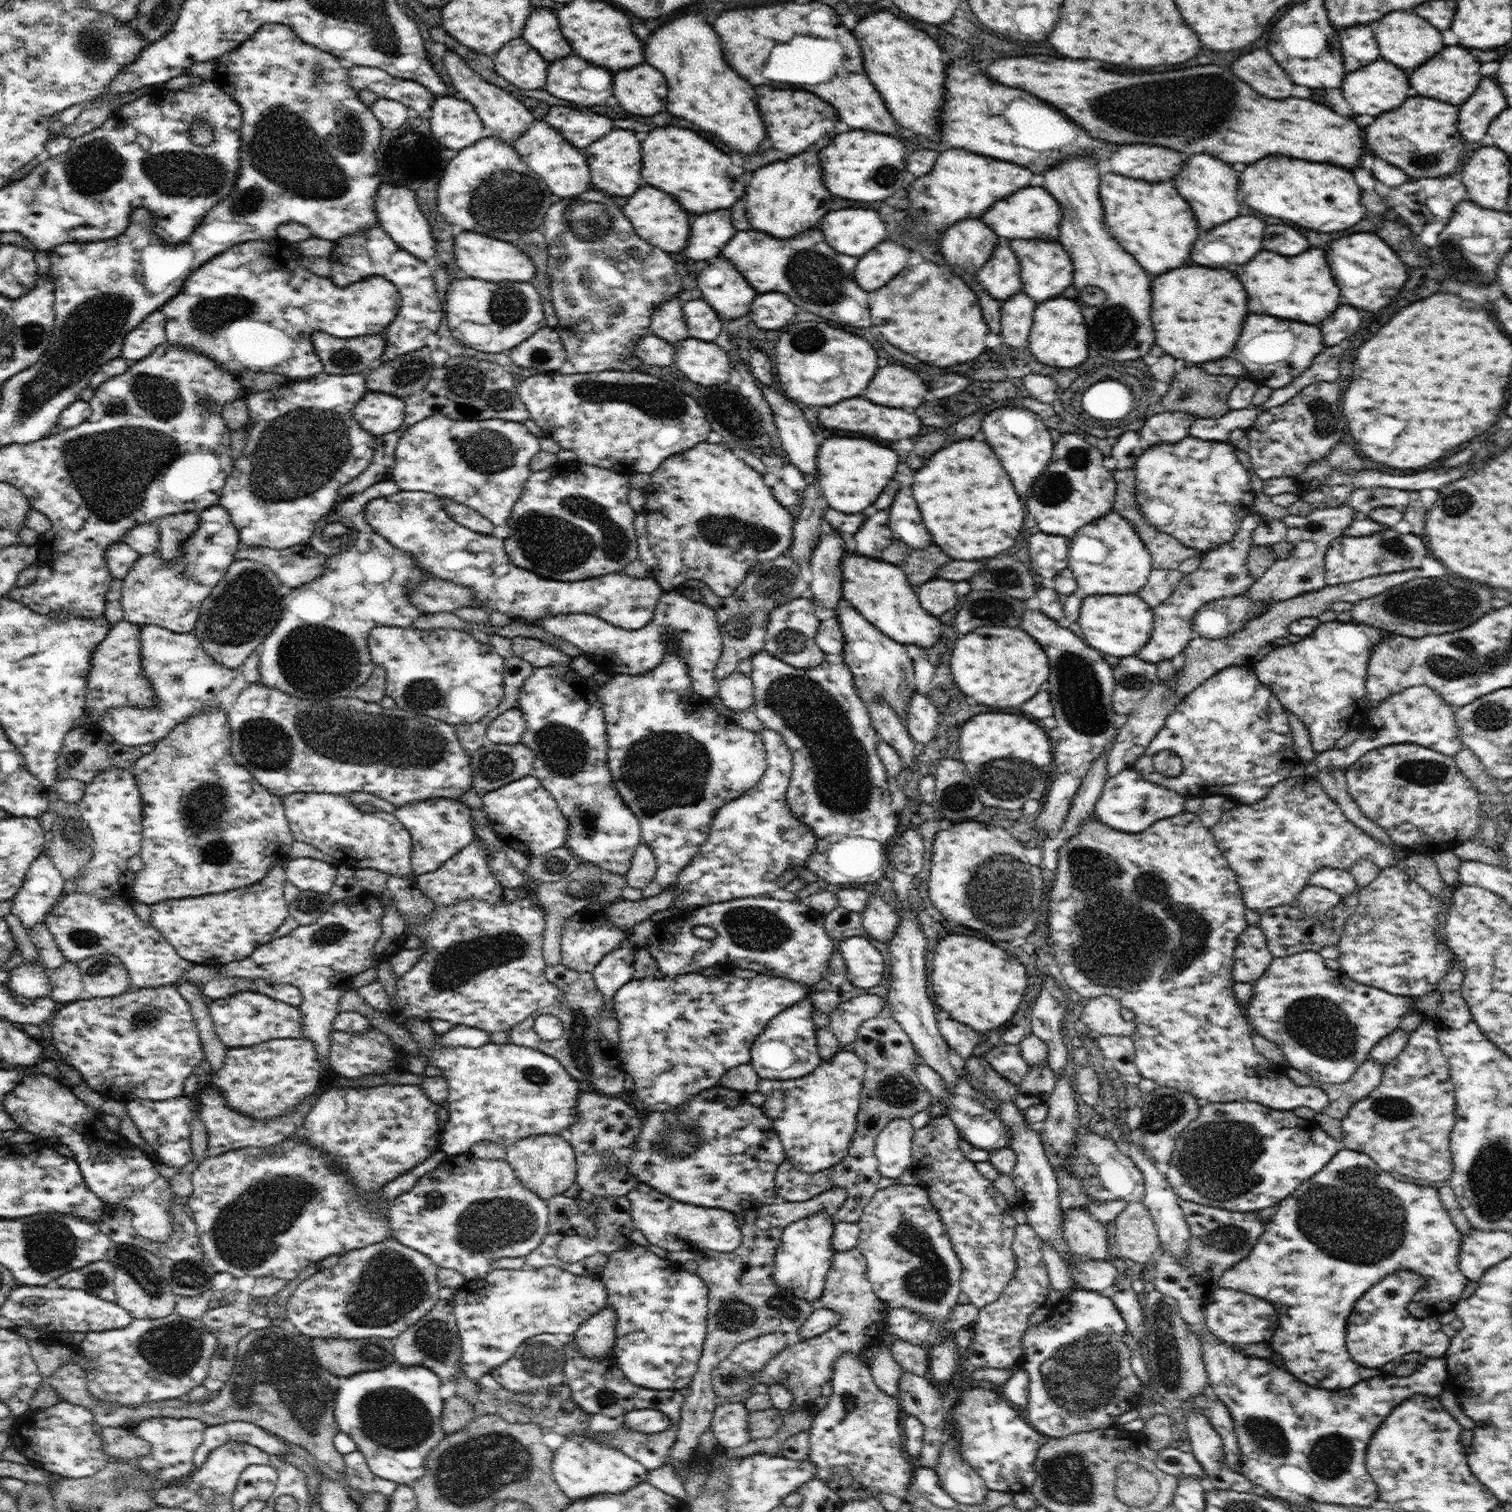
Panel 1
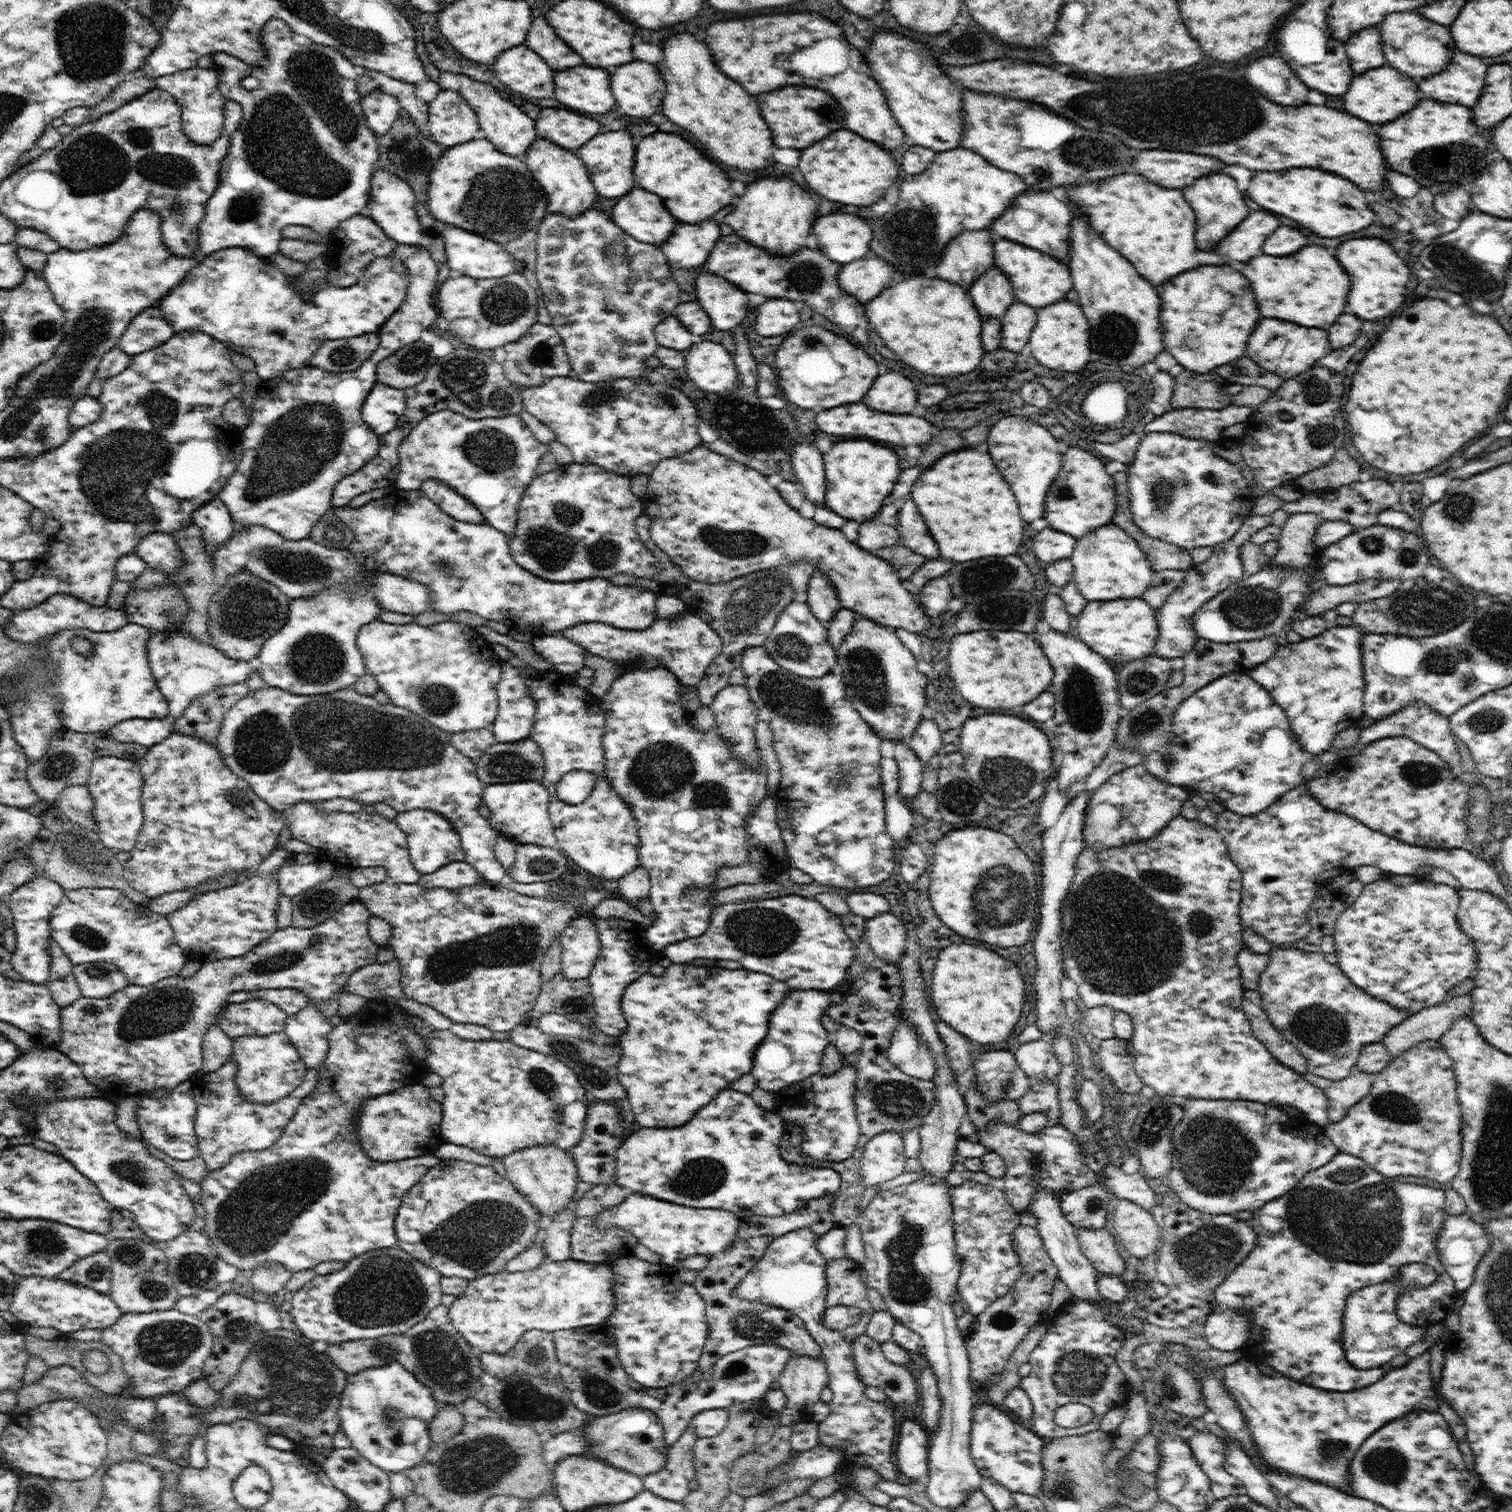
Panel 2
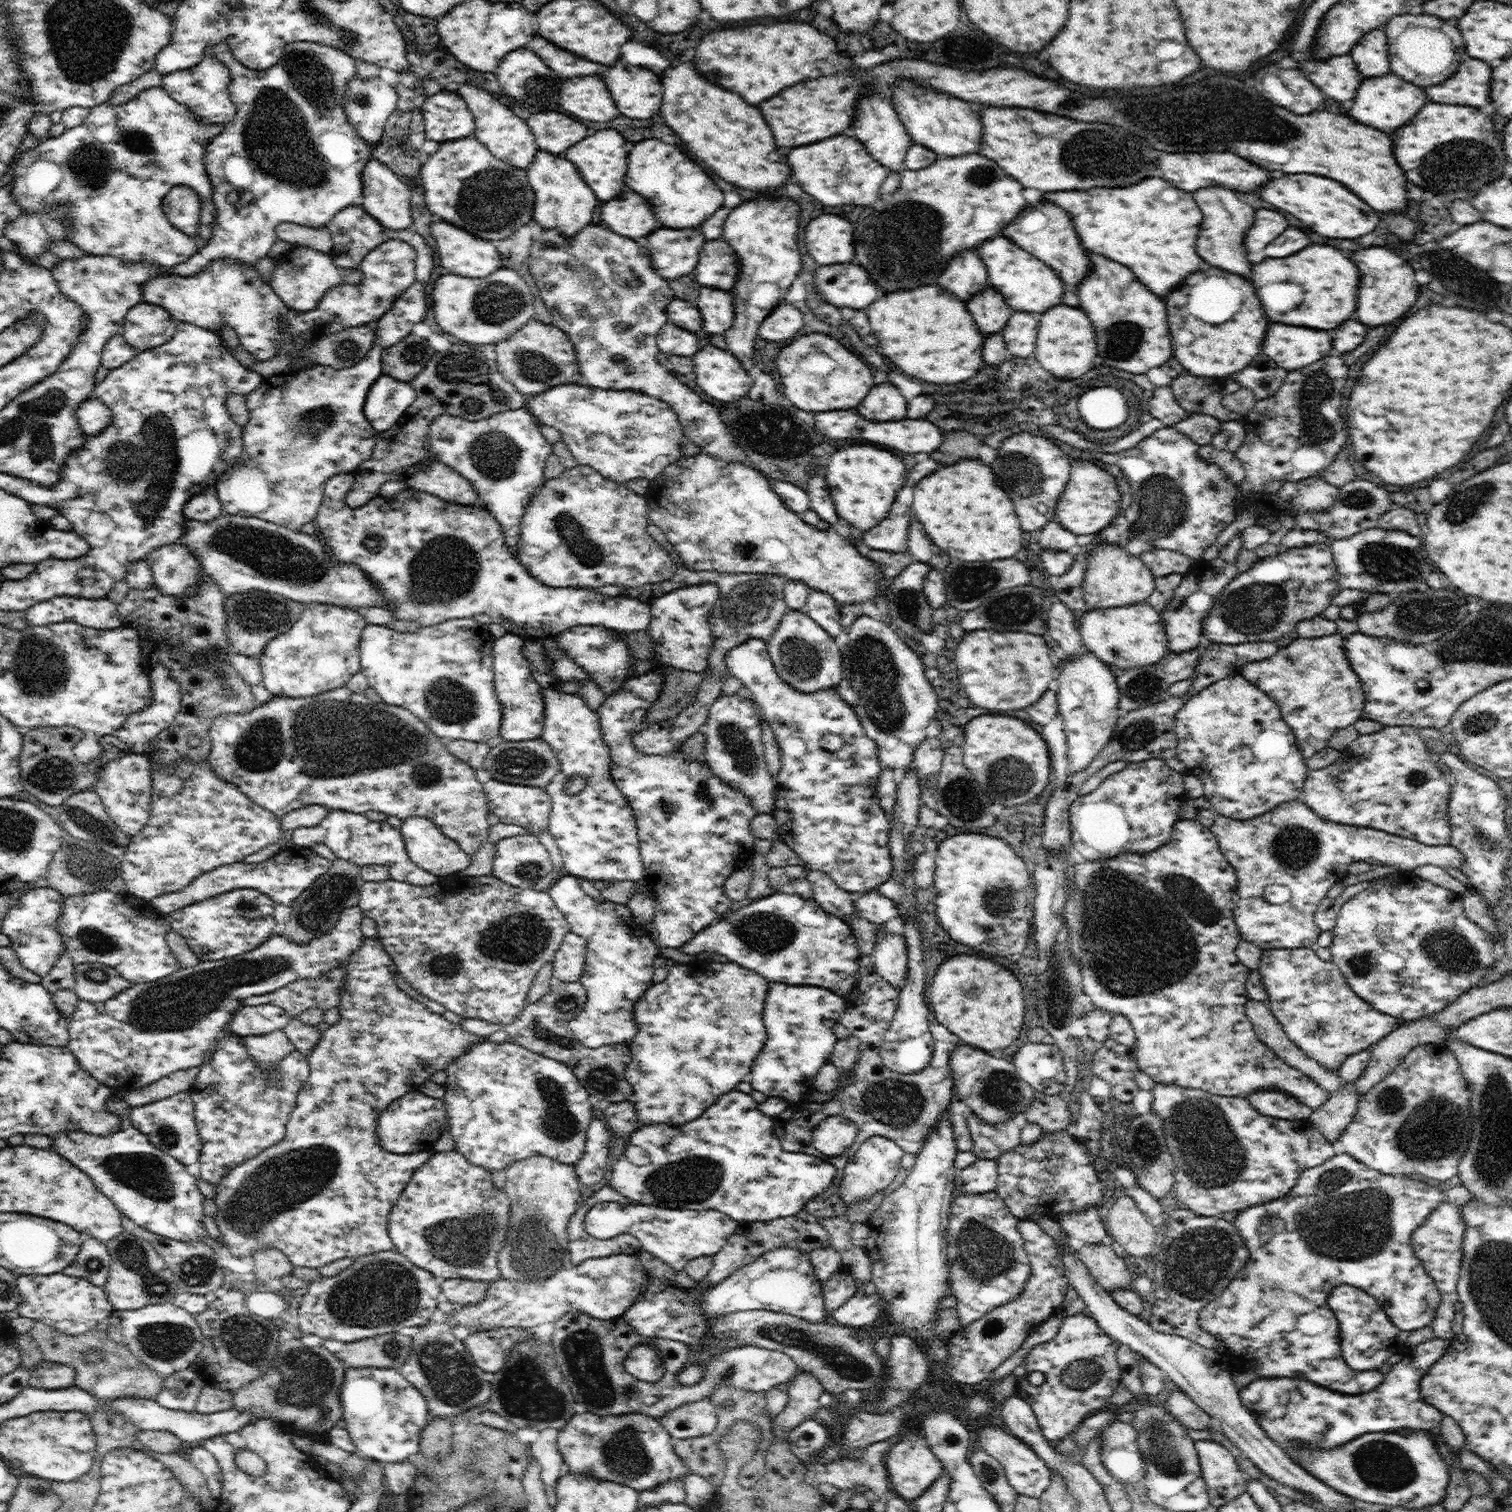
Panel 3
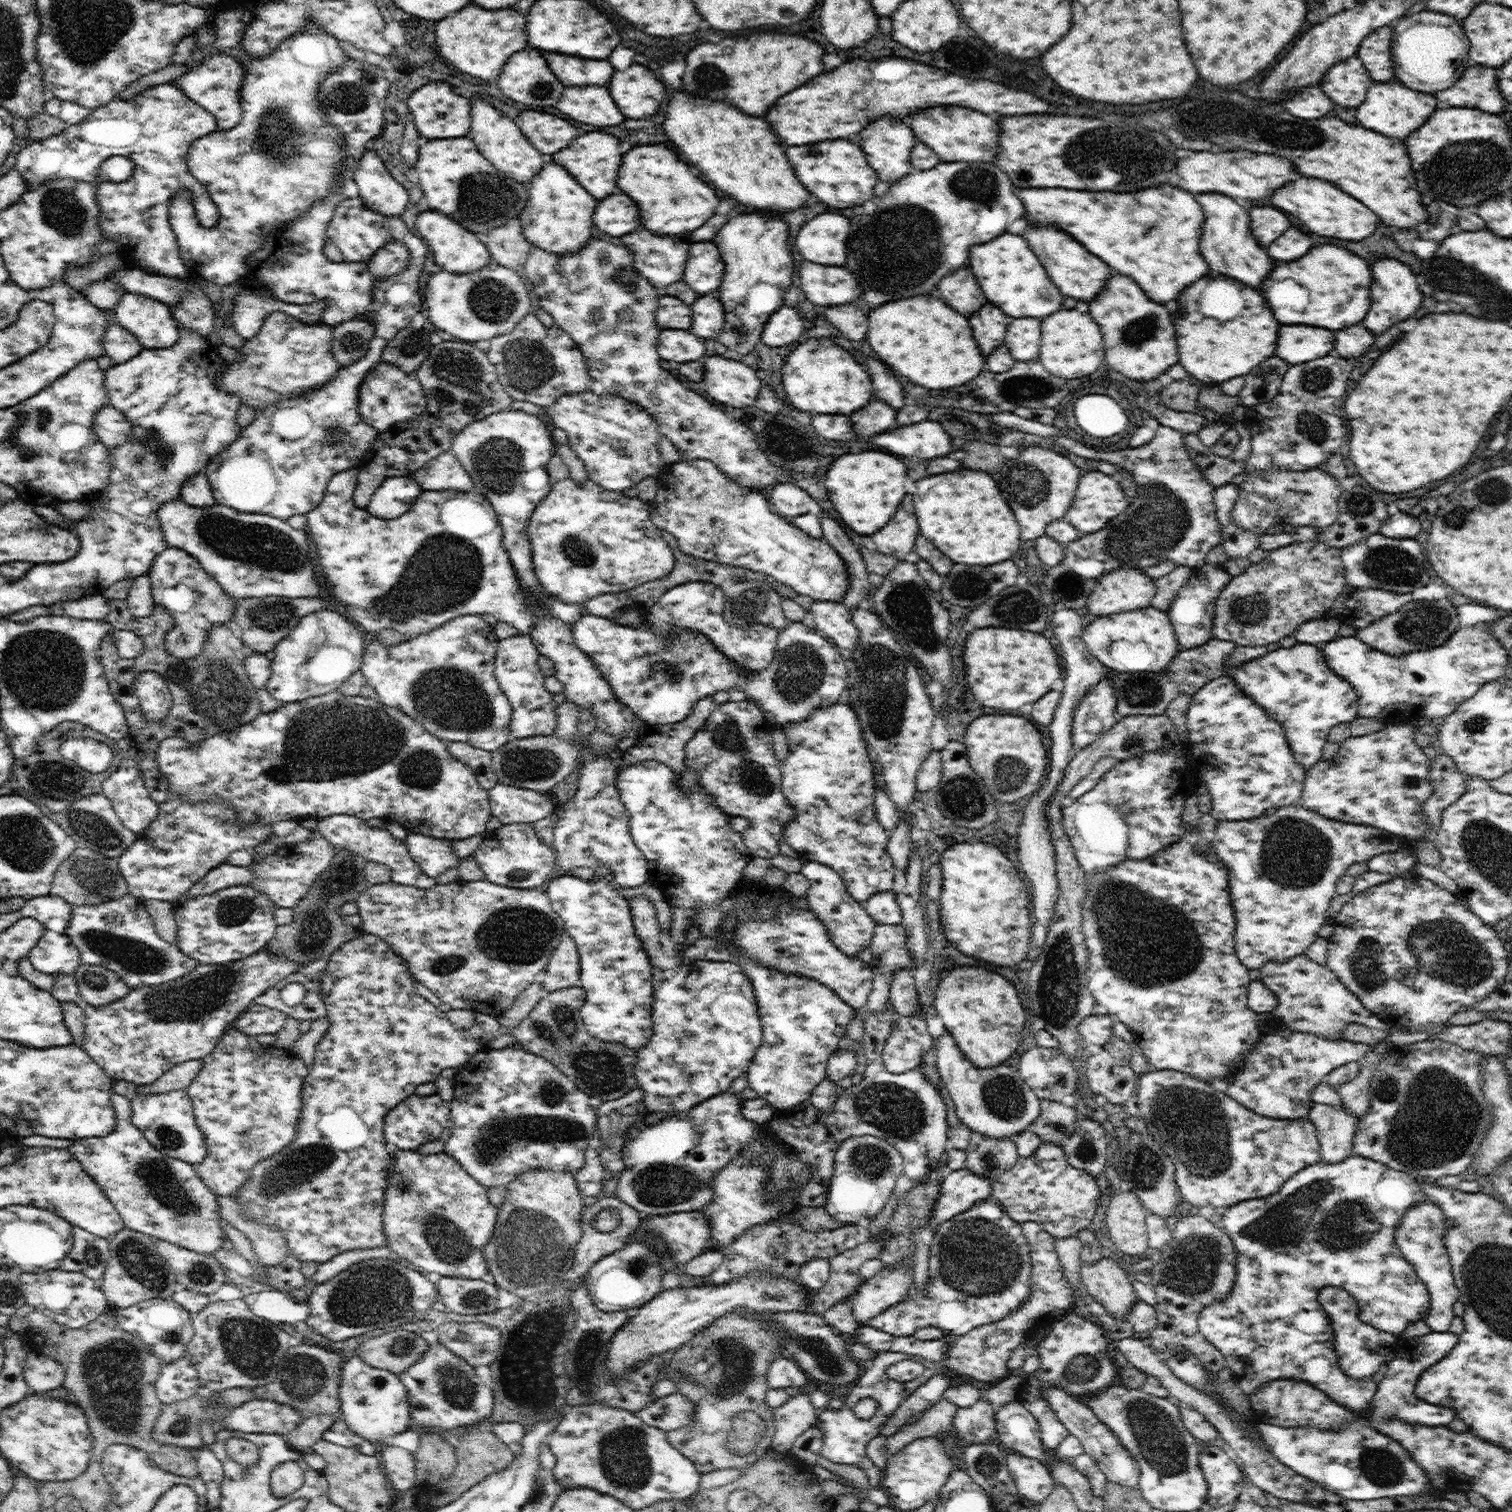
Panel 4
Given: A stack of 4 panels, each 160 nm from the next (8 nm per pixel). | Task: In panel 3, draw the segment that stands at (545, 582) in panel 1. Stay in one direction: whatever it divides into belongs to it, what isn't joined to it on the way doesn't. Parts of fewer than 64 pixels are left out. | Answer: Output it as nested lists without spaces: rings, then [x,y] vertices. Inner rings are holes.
[[[351,473],[338,474],[326,481],[324,489],[324,498],[319,506],[318,514],[314,521],[316,524],[318,537],[322,544],[328,548],[328,552],[332,554],[337,563],[351,563],[359,566],[372,582],[383,592],[385,596],[385,608],[392,609],[397,620],[413,620],[422,627],[439,625],[441,622],[447,621],[450,618],[466,618],[473,617],[475,614],[488,614],[492,618],[492,622],[501,624],[508,633],[521,636],[525,640],[546,639],[550,636],[557,635],[572,627],[580,625],[602,625],[606,628],[613,628],[616,631],[630,633],[634,630],[647,630],[651,621],[651,604],[641,601],[637,598],[630,598],[626,595],[617,597],[609,597],[603,595],[598,589],[584,587],[560,587],[554,588],[546,586],[544,583],[538,582],[529,572],[528,569],[518,560],[518,557],[510,547],[506,545],[504,534],[500,523],[490,514],[490,511],[481,506],[466,506],[465,504],[454,504],[446,502],[438,498],[434,494],[424,492],[418,489],[406,488],[398,492],[393,497],[382,497],[378,494],[373,499],[370,499],[364,506],[352,508],[345,503],[345,494],[353,483],[353,475]]]

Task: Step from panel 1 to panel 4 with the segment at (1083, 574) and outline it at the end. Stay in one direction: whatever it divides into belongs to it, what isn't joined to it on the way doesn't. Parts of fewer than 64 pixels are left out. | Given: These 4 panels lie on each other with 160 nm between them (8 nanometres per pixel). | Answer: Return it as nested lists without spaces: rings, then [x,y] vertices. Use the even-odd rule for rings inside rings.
[[[1120,567],[1103,574],[1088,597],[1088,610],[1098,617],[1151,605],[1155,580],[1144,571]]]

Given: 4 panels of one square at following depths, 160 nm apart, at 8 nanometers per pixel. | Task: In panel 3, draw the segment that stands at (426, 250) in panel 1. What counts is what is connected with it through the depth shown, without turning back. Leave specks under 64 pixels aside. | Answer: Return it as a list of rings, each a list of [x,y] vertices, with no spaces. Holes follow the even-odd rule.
[[[370,159],[363,173],[364,210],[371,214],[384,228],[404,230],[411,228],[410,188],[400,182],[393,170],[383,162]]]

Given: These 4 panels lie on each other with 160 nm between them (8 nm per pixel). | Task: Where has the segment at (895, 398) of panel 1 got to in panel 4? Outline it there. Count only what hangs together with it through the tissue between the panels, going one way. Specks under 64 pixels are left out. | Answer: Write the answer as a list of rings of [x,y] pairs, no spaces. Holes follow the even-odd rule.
[[[874,400],[874,402],[868,402],[864,410],[850,414],[850,420],[854,424],[856,434],[866,438],[892,428],[896,424],[896,410],[882,400]]]

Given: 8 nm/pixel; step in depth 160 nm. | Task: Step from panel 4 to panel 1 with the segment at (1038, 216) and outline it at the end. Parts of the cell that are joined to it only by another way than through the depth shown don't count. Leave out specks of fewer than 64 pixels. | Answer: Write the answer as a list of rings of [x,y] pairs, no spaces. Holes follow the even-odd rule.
[[[1108,162],[1100,164],[1100,200],[1104,204],[1106,224],[1112,236],[1128,250],[1146,272],[1164,274],[1168,270],[1190,264],[1188,254],[1198,238],[1198,224],[1192,208],[1176,192],[1172,180],[1168,182],[1140,182],[1110,172]]]

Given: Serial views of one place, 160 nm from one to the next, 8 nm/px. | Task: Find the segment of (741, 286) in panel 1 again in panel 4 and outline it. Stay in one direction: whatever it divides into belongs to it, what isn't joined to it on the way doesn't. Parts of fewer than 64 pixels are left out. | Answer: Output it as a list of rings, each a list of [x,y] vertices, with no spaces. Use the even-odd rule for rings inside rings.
[[[703,294],[691,304],[693,310],[693,322],[690,330],[703,339],[716,338],[720,334],[725,323],[725,310],[720,299]]]

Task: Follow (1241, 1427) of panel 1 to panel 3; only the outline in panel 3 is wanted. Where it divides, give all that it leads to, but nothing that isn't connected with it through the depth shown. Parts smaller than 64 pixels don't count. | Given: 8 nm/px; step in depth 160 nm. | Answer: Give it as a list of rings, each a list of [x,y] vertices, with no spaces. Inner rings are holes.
[[[1435,1336],[1412,1347],[1409,1354],[1404,1354],[1402,1360],[1392,1366],[1382,1384],[1368,1394],[1336,1394],[1300,1378],[1272,1377],[1259,1378],[1248,1384],[1239,1392],[1241,1402],[1256,1418],[1268,1438],[1285,1451],[1295,1448],[1294,1443],[1311,1448],[1335,1448],[1352,1443],[1367,1433],[1402,1429],[1432,1430],[1440,1426],[1444,1414],[1420,1398],[1420,1381],[1442,1358],[1450,1343],[1451,1339]]]

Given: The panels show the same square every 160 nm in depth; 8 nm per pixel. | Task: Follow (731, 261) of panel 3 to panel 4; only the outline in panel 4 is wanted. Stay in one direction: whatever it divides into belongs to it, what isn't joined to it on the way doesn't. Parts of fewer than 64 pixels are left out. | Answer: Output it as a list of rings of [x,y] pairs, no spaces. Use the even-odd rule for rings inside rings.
[[[696,242],[690,246],[684,280],[700,296],[719,290],[724,271],[725,266],[720,258],[720,252],[712,242]]]

